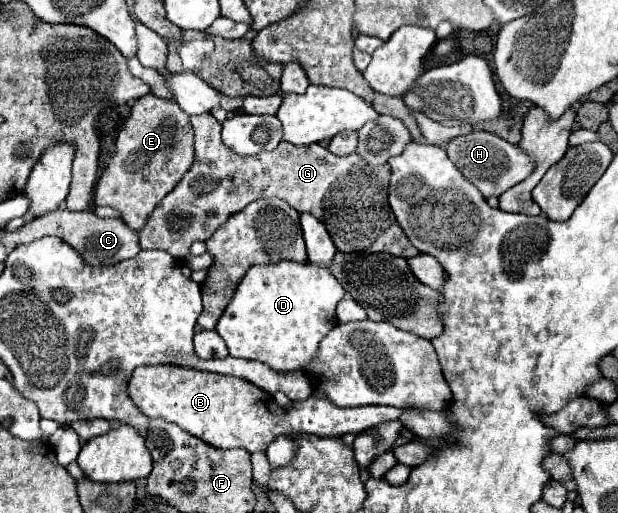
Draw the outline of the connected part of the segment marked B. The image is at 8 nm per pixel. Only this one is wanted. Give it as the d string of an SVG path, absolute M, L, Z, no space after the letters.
M143 365L135 369L129 381L129 397L133 397L135 405L139 411L151 419L159 417L169 423L179 425L193 437L199 437L201 441L217 447L217 449L247 449L249 453L255 451L267 451L267 445L275 441L275 437L283 435L289 439L301 437L301 435L317 435L317 437L341 437L347 433L361 433L369 427L375 427L383 421L395 421L405 409L383 405L363 405L359 409L335 409L331 401L323 401L319 393L311 393L307 401L295 401L289 407L277 405L275 399L271 399L269 393L263 389L243 381L241 377L233 375L221 375L221 373L209 373L209 371L197 371L191 367L181 367L181 365Z

